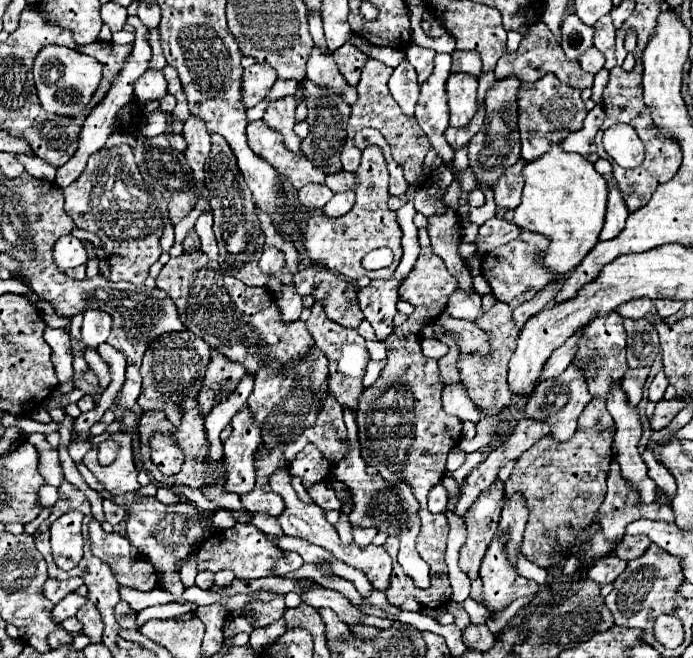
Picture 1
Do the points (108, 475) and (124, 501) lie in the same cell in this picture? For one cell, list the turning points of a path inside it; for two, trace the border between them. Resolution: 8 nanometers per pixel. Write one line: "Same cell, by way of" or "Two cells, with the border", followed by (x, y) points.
Two cells, with the border (82, 463), (101, 482), (101, 485), (105, 486), (109, 493), (126, 495), (138, 492)

